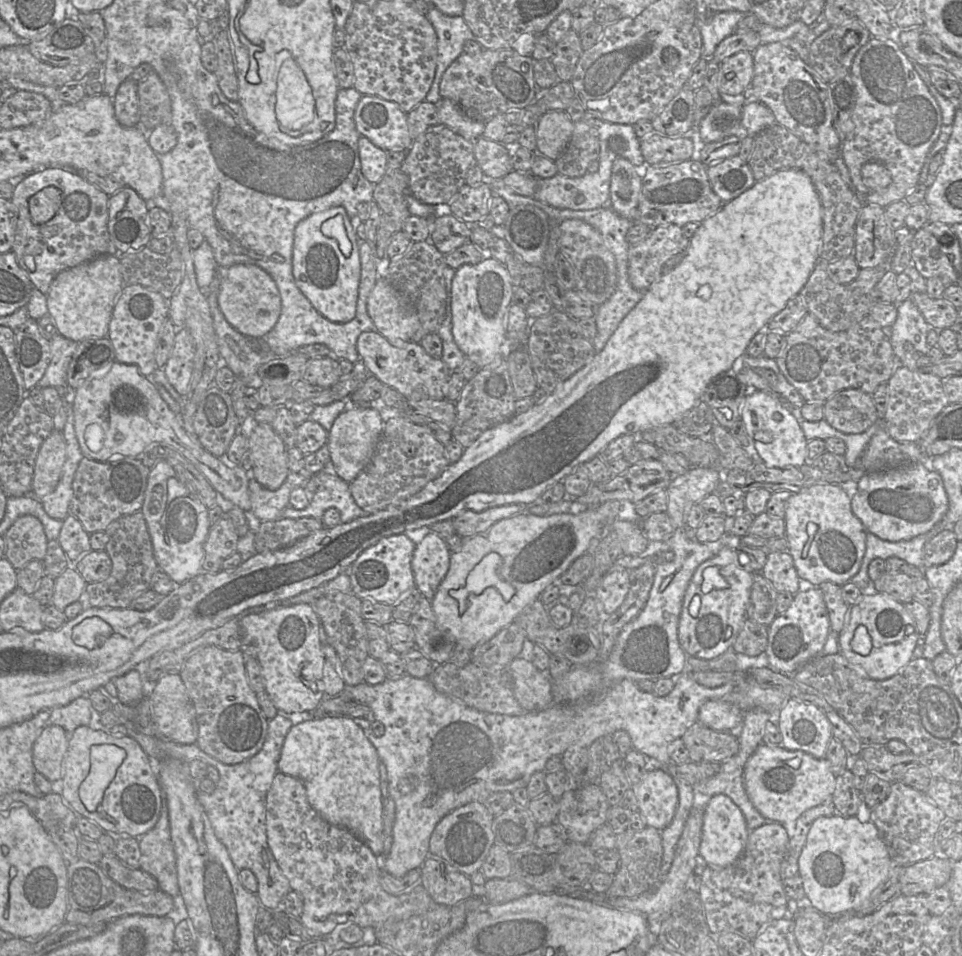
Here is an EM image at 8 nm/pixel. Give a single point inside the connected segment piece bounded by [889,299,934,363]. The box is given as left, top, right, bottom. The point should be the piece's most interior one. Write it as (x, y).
(910, 326)

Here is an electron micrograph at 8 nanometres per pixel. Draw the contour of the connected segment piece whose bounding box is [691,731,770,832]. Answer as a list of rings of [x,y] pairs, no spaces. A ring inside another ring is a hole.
[[[737,731],[736,735],[739,740],[738,752],[720,763],[720,771],[715,776],[691,785],[695,795],[694,806],[705,808],[713,796],[727,795],[743,812],[751,832],[770,821],[760,814],[746,793],[743,779],[744,766],[747,762],[743,756],[746,737],[742,731]]]

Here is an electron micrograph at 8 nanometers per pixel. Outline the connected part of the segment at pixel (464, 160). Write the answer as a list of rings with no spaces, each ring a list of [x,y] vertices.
[[[443,124],[429,127],[412,143],[400,167],[408,177],[408,190],[428,205],[449,204],[453,196],[466,184],[467,172],[476,165],[474,142],[464,139]]]

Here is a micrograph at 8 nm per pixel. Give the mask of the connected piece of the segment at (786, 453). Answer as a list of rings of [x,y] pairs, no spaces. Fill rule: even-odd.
[[[755,390],[745,397],[741,406],[741,420],[759,459],[768,467],[800,467],[811,463],[808,458],[808,440],[798,420],[773,396]]]

